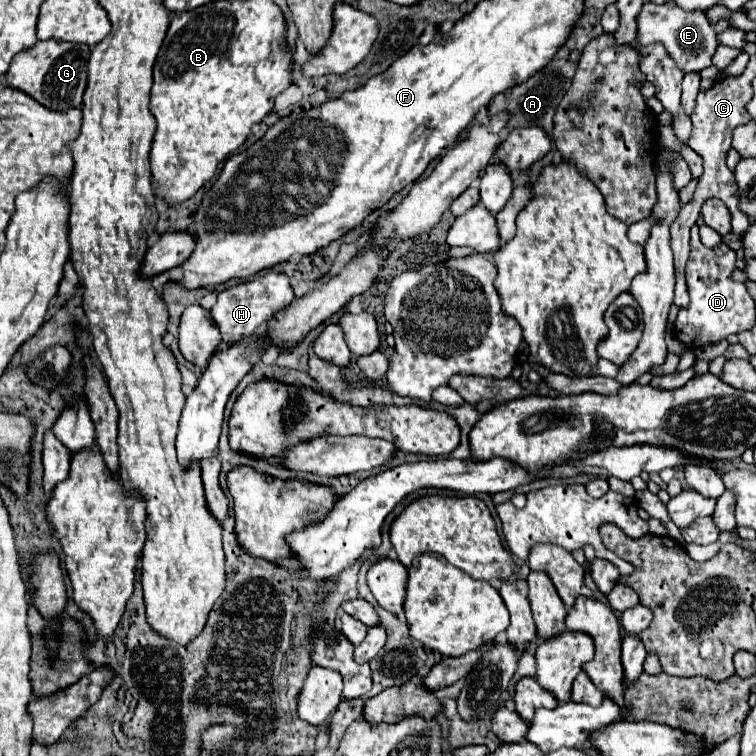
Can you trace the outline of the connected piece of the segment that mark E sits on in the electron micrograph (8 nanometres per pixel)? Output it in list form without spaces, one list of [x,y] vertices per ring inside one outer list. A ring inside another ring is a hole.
[[[667,1],[665,5],[645,3],[639,15],[637,41],[643,45],[663,43],[669,55],[677,61],[677,65],[685,71],[701,71],[711,65],[711,57],[717,49],[717,35],[703,11],[683,11],[675,5],[675,1]]]

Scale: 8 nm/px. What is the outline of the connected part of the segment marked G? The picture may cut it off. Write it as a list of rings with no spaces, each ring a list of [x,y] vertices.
[[[37,41],[31,49],[21,51],[11,61],[11,67],[5,75],[5,83],[17,91],[27,93],[37,103],[53,111],[67,111],[71,107],[81,107],[81,97],[87,85],[87,61],[89,47],[67,41]]]

